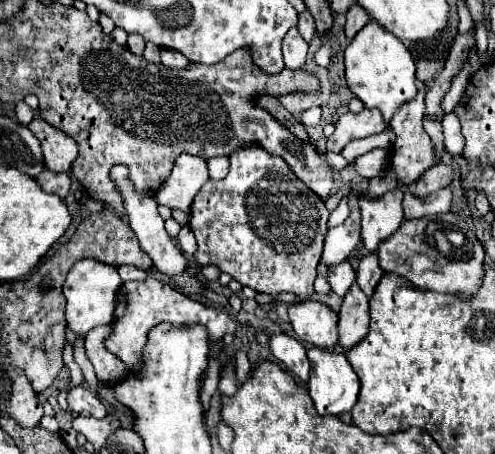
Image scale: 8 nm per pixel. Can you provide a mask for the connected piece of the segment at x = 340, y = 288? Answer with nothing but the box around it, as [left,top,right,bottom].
[327,262,355,296]

